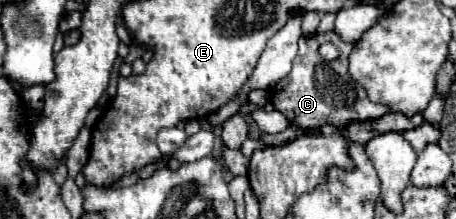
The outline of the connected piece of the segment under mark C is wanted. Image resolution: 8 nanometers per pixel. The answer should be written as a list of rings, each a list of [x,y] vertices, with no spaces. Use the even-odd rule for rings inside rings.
[[[334,32],[326,34],[312,34],[312,36],[302,36],[298,42],[298,54],[292,62],[290,70],[290,84],[288,76],[278,80],[270,90],[270,102],[276,110],[280,110],[292,124],[300,128],[318,128],[322,124],[334,124],[334,126],[344,126],[350,120],[370,120],[388,114],[386,106],[372,104],[370,98],[366,96],[366,90],[356,84],[350,74],[348,74],[348,54],[354,48],[354,44],[342,42]],[[324,42],[332,42],[338,50],[340,56],[336,60],[324,62],[318,48]]]

